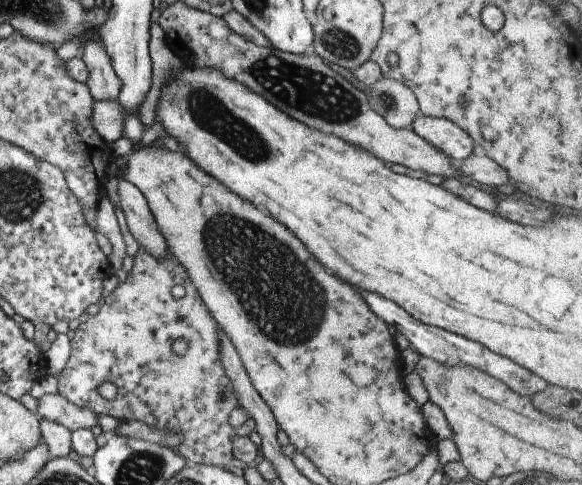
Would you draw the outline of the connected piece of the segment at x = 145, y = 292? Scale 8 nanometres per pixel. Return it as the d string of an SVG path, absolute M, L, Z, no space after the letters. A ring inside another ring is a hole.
M139 246L137 253L133 255L133 265L131 265L131 269L127 272L127 277L125 277L123 281L118 281L115 289L102 299L100 304L98 304L97 313L88 316L87 319L80 323L74 330L73 338L70 340L71 355L69 355L69 361L67 361L67 365L61 369L61 373L56 376L56 393L61 395L63 399L67 399L67 401L73 403L73 405L90 409L95 414L109 416L120 422L137 421L145 423L145 425L157 427L157 429L163 431L179 433L179 435L181 435L181 443L175 447L174 451L177 455L181 455L189 464L213 464L220 468L227 468L232 458L232 440L237 436L248 436L251 431L254 431L254 423L251 418L246 419L237 427L231 427L228 423L229 413L238 406L238 403L237 399L232 397L233 389L231 389L231 383L229 383L229 379L225 377L223 367L221 367L221 363L219 363L219 341L217 341L217 337L220 332L221 329L217 327L217 323L215 323L213 317L209 315L205 304L201 301L199 295L197 295L195 286L191 283L187 273L185 273L185 269L183 269L183 266L177 259L171 255L171 252L167 252L165 259L153 259L152 255L145 253L143 248ZM173 287L181 287L181 289L185 291L183 297L177 297L175 299L169 295L168 290L173 289ZM175 339L184 339L185 343L187 343L187 351L185 351L183 355L176 355L171 351L171 343L173 343ZM103 381L113 383L117 389L115 397L112 400L107 400L97 394L97 385L101 385Z

